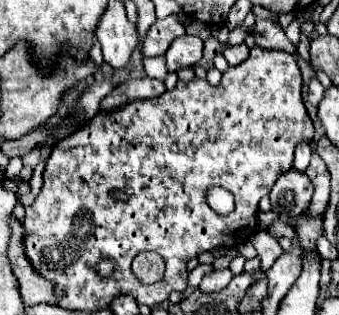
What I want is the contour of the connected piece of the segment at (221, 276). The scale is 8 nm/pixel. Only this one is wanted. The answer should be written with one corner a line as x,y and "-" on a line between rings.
230,269
212,271
212,273
208,273
208,275
202,279
202,283
200,283
200,287
198,287
198,289
202,289
202,293
222,291
222,289
232,281
232,279
234,279
234,273
232,273

